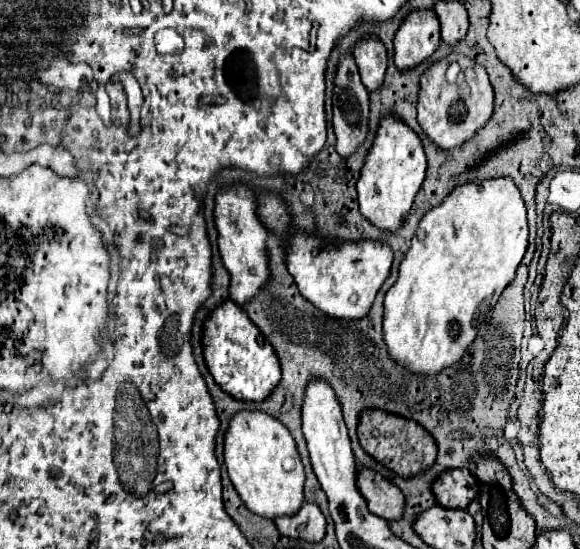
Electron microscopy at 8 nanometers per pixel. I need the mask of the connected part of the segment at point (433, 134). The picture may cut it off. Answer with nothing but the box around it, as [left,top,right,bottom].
[418,54,494,150]

